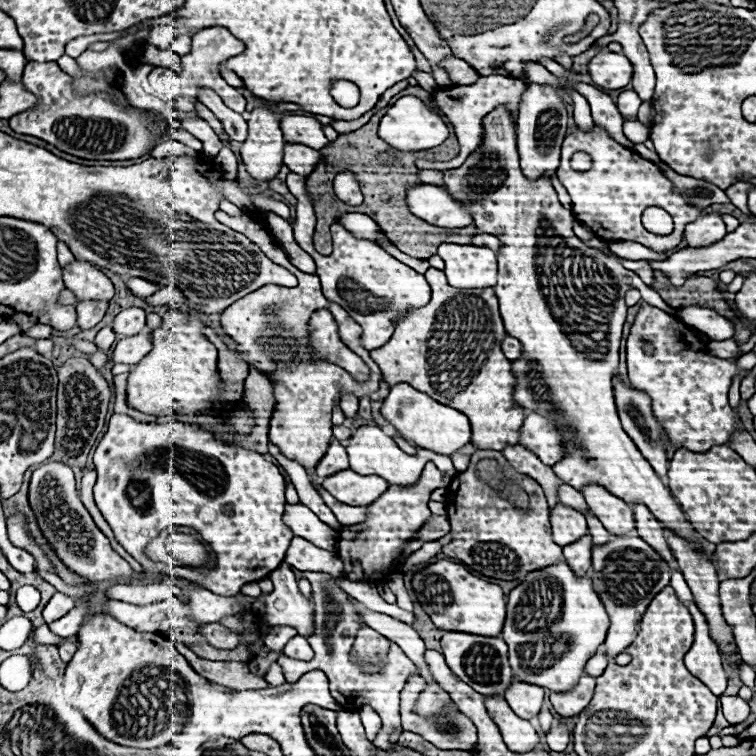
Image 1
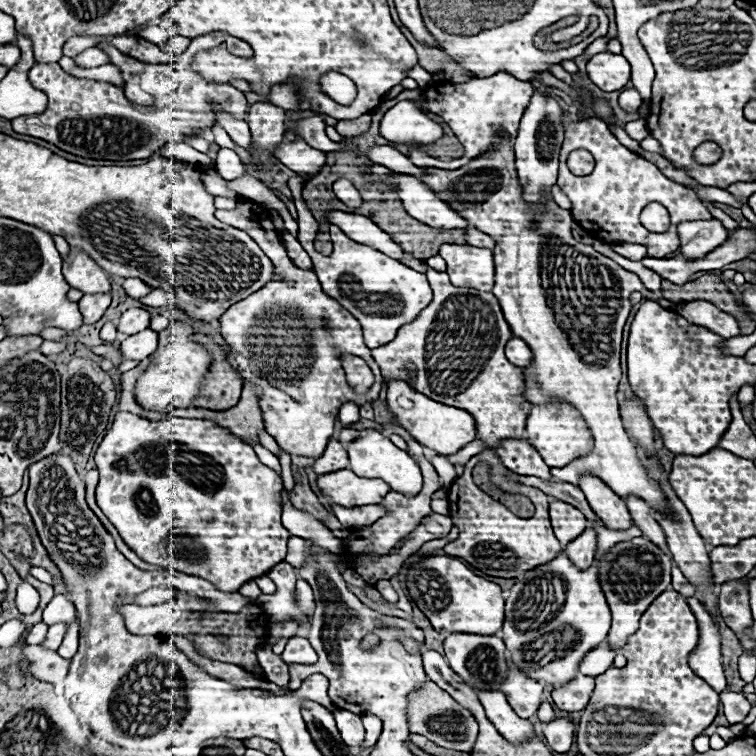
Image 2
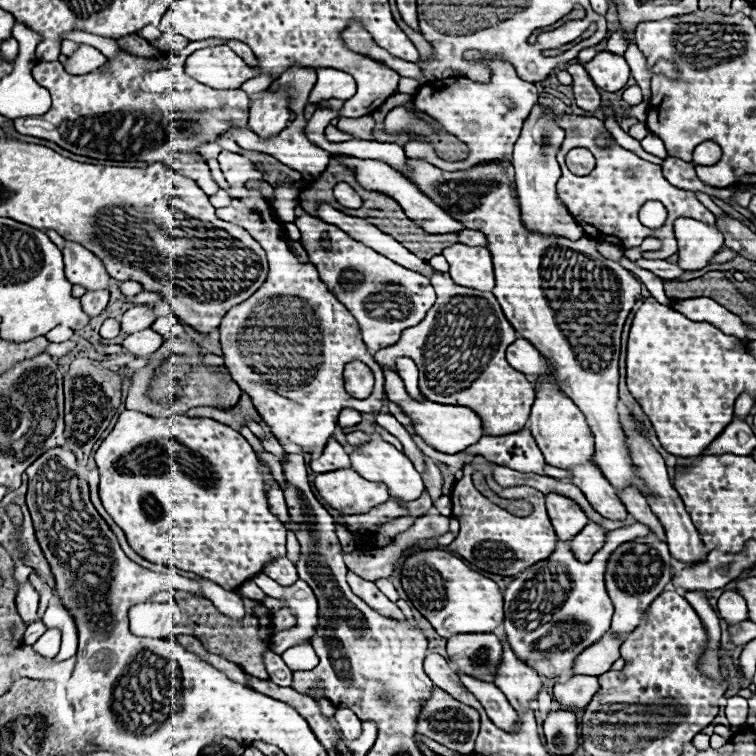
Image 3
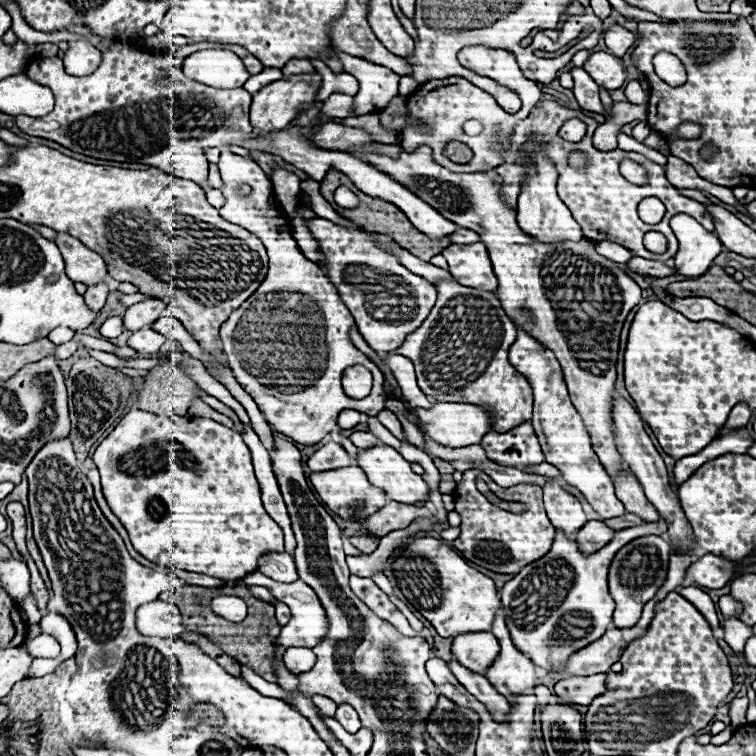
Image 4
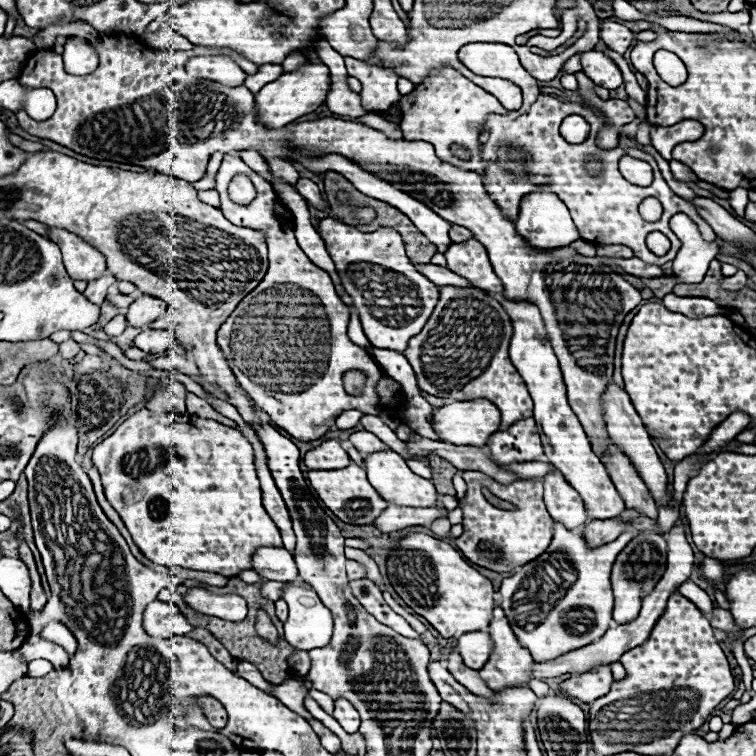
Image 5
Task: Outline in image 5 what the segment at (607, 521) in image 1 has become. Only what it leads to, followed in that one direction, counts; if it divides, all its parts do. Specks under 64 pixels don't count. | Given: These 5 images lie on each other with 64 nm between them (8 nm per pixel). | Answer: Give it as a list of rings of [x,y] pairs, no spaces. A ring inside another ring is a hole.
[[[492,294],[510,314],[514,324],[514,336],[510,342],[510,360],[524,378],[530,396],[533,400],[533,418],[538,426],[541,441],[544,442],[544,454],[552,466],[556,466],[566,482],[582,496],[588,512],[594,520],[608,520],[620,516],[620,512],[626,510],[622,498],[618,496],[604,464],[598,460],[598,456],[592,452],[588,436],[582,430],[582,424],[578,416],[572,412],[568,398],[566,398],[566,386],[562,380],[562,372],[558,366],[558,360],[546,340],[546,330],[540,318],[538,308],[532,302],[512,302],[506,300],[502,294]]]

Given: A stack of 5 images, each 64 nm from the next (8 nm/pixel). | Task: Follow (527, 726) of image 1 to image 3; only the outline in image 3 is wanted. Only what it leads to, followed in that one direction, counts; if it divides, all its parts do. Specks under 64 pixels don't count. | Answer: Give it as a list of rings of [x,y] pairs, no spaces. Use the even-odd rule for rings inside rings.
[[[460,674],[460,680],[482,702],[482,706],[486,708],[488,718],[498,728],[504,728],[506,732],[516,732],[516,728],[518,728],[518,714],[508,704],[506,696],[494,684],[482,682],[482,680],[474,680],[474,678],[466,676],[466,674]]]

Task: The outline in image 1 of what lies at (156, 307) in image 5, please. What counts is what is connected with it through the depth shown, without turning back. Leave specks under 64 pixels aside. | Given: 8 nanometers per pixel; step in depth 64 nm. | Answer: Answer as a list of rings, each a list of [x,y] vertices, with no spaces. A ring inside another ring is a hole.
[[[126,308],[114,318],[112,328],[120,336],[140,334],[146,328],[146,312],[142,308]]]

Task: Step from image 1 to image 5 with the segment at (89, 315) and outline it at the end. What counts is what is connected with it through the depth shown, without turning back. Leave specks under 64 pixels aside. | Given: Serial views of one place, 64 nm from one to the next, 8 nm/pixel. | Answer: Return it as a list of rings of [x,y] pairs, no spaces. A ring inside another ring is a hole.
[[[106,272],[102,278],[98,278],[98,280],[94,280],[94,282],[88,282],[88,288],[86,288],[84,296],[86,296],[88,300],[92,300],[92,304],[102,306],[104,300],[106,300],[106,290],[108,290],[108,286],[110,286],[114,280],[116,280],[116,278],[114,278],[110,272]]]

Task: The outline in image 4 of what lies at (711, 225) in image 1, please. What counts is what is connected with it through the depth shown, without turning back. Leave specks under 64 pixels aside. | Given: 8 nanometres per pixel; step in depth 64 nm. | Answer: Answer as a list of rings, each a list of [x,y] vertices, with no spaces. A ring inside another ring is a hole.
[[[678,214],[670,220],[670,226],[680,242],[676,254],[676,270],[688,278],[702,276],[714,258],[722,252],[722,242],[716,232],[708,232],[700,222],[686,214]]]

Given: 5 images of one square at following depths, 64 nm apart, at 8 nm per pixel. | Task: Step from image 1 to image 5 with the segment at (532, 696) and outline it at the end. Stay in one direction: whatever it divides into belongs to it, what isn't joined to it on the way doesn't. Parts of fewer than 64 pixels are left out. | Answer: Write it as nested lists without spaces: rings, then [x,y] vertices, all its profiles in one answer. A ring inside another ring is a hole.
[[[494,608],[494,618],[488,628],[496,648],[488,664],[480,670],[480,676],[492,690],[498,692],[504,688],[528,686],[532,680],[534,660],[530,652],[518,644],[502,608]]]

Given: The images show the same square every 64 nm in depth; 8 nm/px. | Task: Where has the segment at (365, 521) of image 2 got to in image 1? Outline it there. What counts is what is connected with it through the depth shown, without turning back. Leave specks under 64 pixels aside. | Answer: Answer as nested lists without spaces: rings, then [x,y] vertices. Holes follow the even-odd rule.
[[[316,482],[316,490],[318,494],[324,498],[324,504],[332,510],[332,514],[338,518],[340,524],[358,524],[366,518],[366,508],[362,506],[346,506],[346,504],[340,504],[338,500],[334,500],[328,492],[324,492],[324,488]]]

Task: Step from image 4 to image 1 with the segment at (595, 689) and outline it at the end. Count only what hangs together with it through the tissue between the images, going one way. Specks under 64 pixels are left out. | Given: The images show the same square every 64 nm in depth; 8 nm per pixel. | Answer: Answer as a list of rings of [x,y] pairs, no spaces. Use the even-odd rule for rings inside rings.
[[[582,676],[578,686],[572,690],[572,692],[552,692],[550,696],[550,702],[554,706],[554,710],[562,716],[562,718],[572,718],[572,716],[578,716],[586,706],[588,702],[592,700],[592,692],[594,692],[594,684],[596,680],[592,676]]]

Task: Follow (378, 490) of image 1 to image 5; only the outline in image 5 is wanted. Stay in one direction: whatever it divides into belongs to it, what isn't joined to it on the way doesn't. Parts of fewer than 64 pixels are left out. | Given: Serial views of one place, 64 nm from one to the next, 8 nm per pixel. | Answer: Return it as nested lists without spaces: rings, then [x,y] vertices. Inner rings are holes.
[[[350,464],[342,470],[310,470],[308,480],[312,488],[318,492],[320,500],[346,524],[372,524],[374,518],[386,508],[386,500],[378,496],[378,492],[370,486],[366,478],[366,470]]]

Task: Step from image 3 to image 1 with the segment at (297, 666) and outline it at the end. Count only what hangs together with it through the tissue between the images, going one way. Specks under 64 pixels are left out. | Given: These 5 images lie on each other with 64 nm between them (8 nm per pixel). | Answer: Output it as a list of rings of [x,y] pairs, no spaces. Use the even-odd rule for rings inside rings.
[[[294,636],[286,644],[284,654],[290,656],[290,658],[298,658],[298,660],[312,660],[314,657],[314,651],[310,648],[310,644],[308,644],[308,640],[304,636]]]

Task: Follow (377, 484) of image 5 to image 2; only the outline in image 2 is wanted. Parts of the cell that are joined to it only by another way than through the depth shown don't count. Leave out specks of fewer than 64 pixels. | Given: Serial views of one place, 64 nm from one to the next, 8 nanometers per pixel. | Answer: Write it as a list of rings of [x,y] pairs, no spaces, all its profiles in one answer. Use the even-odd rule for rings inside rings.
[[[374,428],[362,430],[360,436],[348,444],[348,454],[350,454],[350,468],[364,478],[382,478],[392,490],[402,492],[406,496],[414,496],[422,488],[422,474],[418,462],[408,452],[396,448],[390,438],[386,438],[382,432]]]

